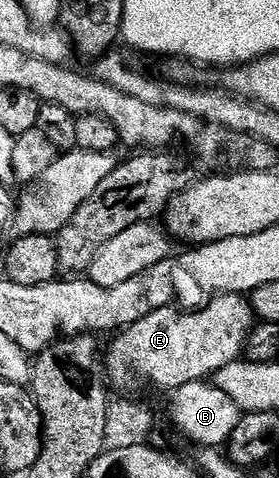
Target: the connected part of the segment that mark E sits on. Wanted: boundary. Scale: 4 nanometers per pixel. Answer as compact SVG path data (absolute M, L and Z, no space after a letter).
M216 295L204 307L196 311L183 311L176 306L164 307L147 317L143 321L135 321L130 327L124 328L116 336L117 339L104 356L108 374L125 387L132 379L150 379L157 387L176 389L188 383L200 383L216 376L219 369L238 362L242 358L246 339L255 324L255 316L250 300L245 295Z

